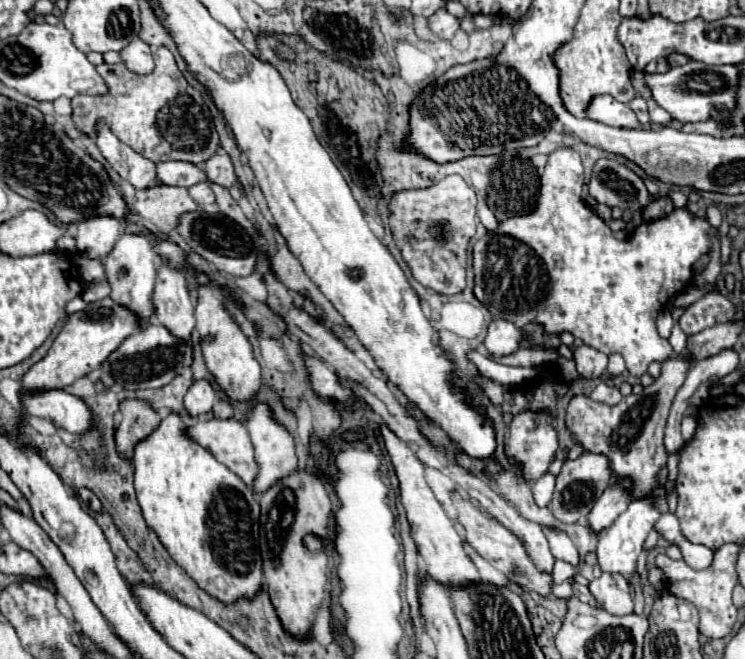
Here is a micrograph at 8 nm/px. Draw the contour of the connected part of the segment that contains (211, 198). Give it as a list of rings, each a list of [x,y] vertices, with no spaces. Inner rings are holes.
[[[197,183],[197,185],[193,185],[193,187],[189,189],[189,195],[191,195],[199,205],[211,205],[211,203],[215,203],[215,195],[213,195],[213,191],[209,189],[207,183]]]

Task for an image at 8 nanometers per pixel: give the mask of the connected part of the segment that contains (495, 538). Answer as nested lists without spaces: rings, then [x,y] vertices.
[[[451,491],[451,501],[453,501],[455,509],[457,509],[457,519],[459,519],[459,523],[461,523],[463,529],[465,529],[465,541],[467,541],[483,559],[487,559],[495,569],[499,569],[501,573],[505,573],[505,575],[509,577],[509,581],[517,583],[519,587],[527,589],[529,593],[537,593],[537,595],[543,595],[543,597],[551,595],[551,587],[553,587],[551,575],[539,571],[539,569],[533,565],[533,561],[531,561],[531,557],[529,557],[529,553],[527,553],[523,541],[521,541],[515,533],[511,533],[507,527],[503,527],[495,517],[485,515],[471,499],[463,499],[463,497],[459,495],[459,491]]]

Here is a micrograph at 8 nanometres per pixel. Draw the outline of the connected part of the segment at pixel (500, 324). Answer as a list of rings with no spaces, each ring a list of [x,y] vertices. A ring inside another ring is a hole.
[[[493,319],[483,345],[493,357],[503,357],[515,353],[527,339],[529,337],[519,327],[515,327],[515,323],[505,319]]]

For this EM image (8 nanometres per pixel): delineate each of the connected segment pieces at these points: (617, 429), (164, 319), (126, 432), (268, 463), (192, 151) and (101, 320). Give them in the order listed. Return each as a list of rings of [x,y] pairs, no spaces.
[[[667,359],[663,363],[661,375],[653,385],[645,387],[641,395],[623,397],[617,405],[597,403],[585,395],[573,397],[567,407],[567,427],[573,433],[573,439],[579,441],[585,451],[605,453],[611,459],[611,469],[619,477],[633,479],[633,497],[653,495],[659,499],[661,513],[667,513],[667,497],[663,485],[655,481],[659,467],[667,463],[667,451],[663,447],[663,427],[667,421],[667,411],[671,409],[671,401],[677,389],[683,385],[687,377],[689,363],[685,359]]]
[[[161,261],[151,299],[157,321],[173,335],[179,335],[179,339],[189,341],[195,329],[195,317],[185,273],[177,267],[171,267],[167,261]]]
[[[123,399],[119,411],[123,421],[115,431],[115,443],[123,457],[131,457],[135,443],[145,439],[159,425],[159,413],[147,399]]]
[[[255,403],[253,409],[245,415],[245,427],[251,435],[253,447],[255,447],[255,459],[261,467],[259,471],[259,479],[255,479],[255,487],[253,491],[265,491],[267,487],[271,487],[271,483],[275,483],[275,479],[281,479],[283,475],[287,475],[287,471],[293,471],[297,467],[297,453],[295,453],[295,441],[293,435],[273,417],[273,411],[267,403]]]
[[[167,47],[155,51],[155,69],[151,75],[135,75],[124,63],[97,67],[107,85],[105,95],[73,97],[73,121],[79,131],[91,135],[97,119],[105,119],[111,131],[133,151],[149,161],[189,161],[203,163],[219,149],[219,137],[211,113],[201,93],[187,83],[179,71],[173,53]]]
[[[111,297],[91,303],[85,311],[69,315],[61,333],[53,341],[49,353],[25,373],[23,389],[47,391],[47,389],[69,387],[77,379],[95,371],[139,327],[141,327],[141,319],[137,317],[137,313],[127,309],[125,305],[115,303]]]

